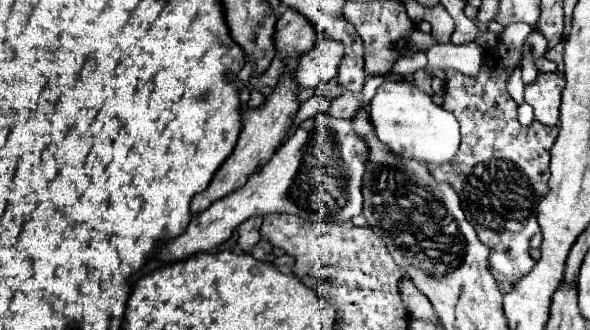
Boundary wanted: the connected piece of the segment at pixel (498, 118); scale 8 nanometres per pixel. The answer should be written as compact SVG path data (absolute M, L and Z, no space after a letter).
M513 23L505 27L505 33L499 35L499 45L495 49L485 51L485 69L481 69L481 77L465 77L461 73L453 73L453 69L447 73L445 93L442 108L453 113L459 121L461 132L461 147L457 151L457 157L445 167L431 169L431 175L439 183L449 183L459 199L461 207L467 215L467 221L477 231L477 237L489 247L489 269L497 283L511 283L515 285L521 277L525 277L535 261L529 255L529 239L539 231L537 225L537 205L539 201L549 193L549 149L557 137L557 125L549 127L539 121L533 121L529 127L521 125L517 119L517 103L507 93L507 77L513 71L513 67L521 59L521 45L525 35L533 27L525 23Z

